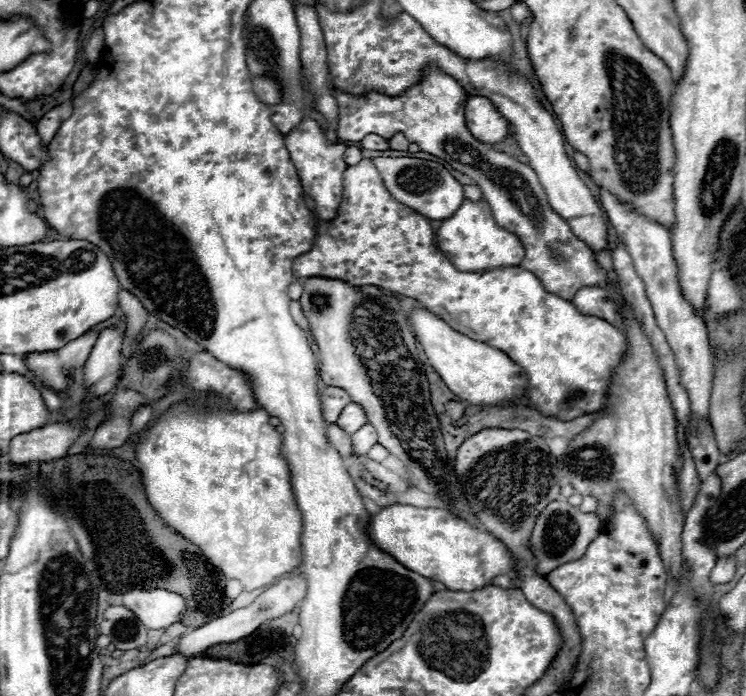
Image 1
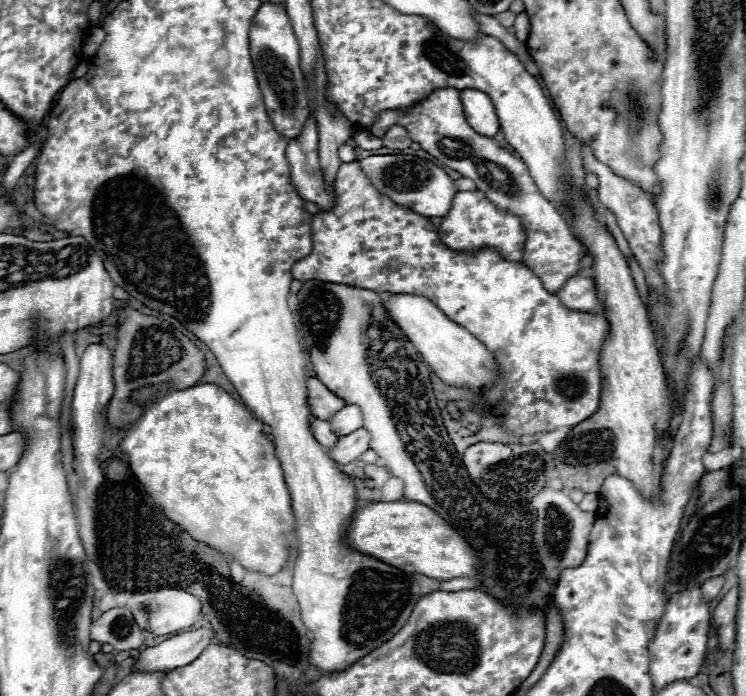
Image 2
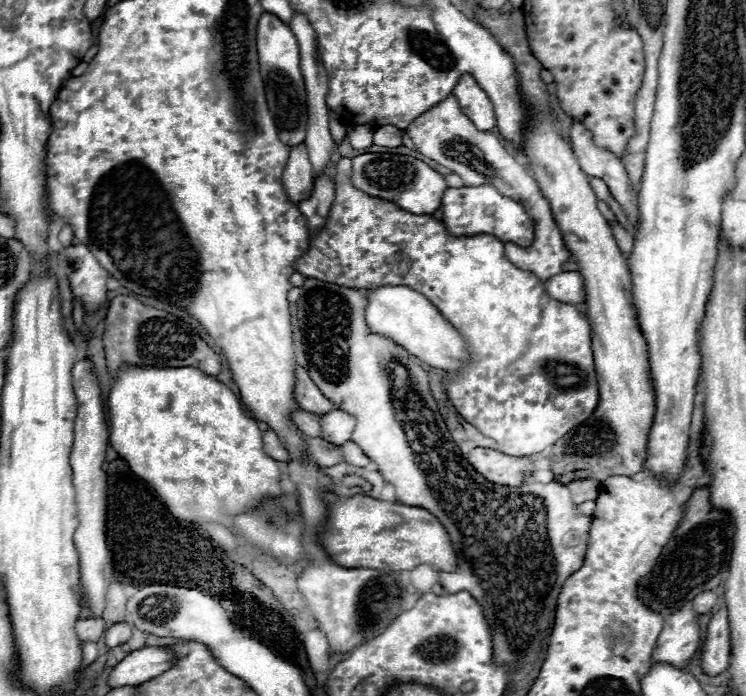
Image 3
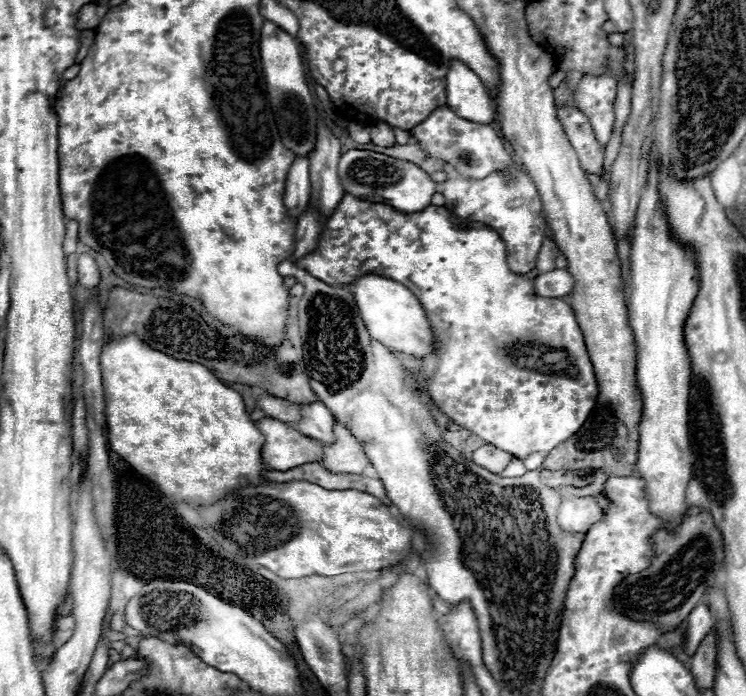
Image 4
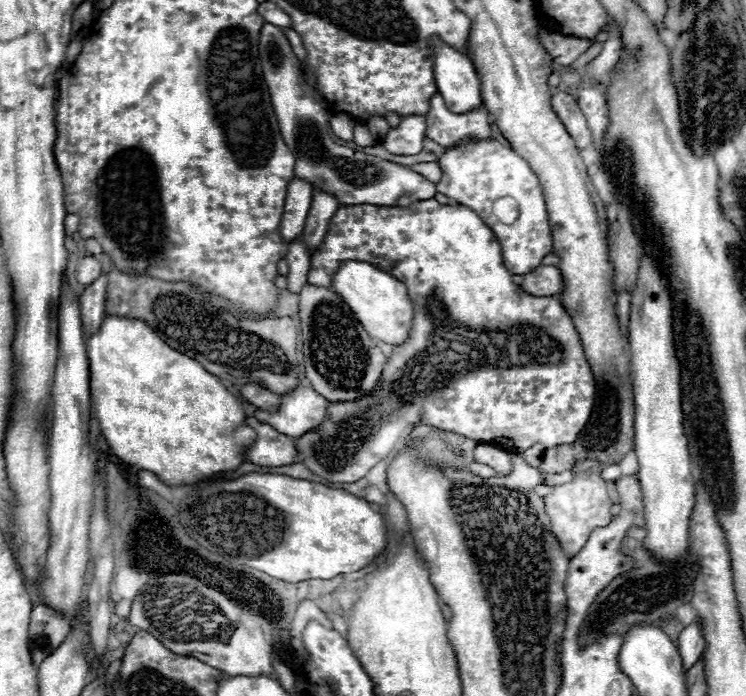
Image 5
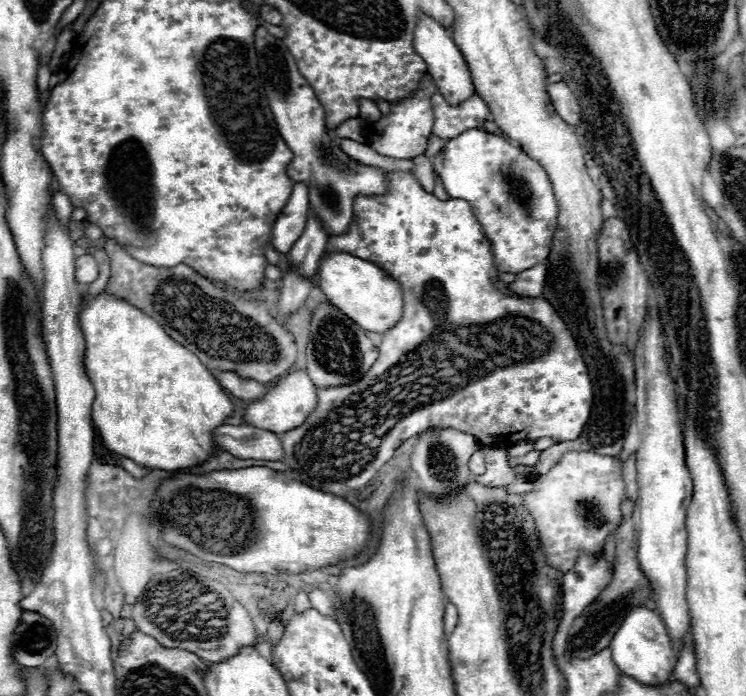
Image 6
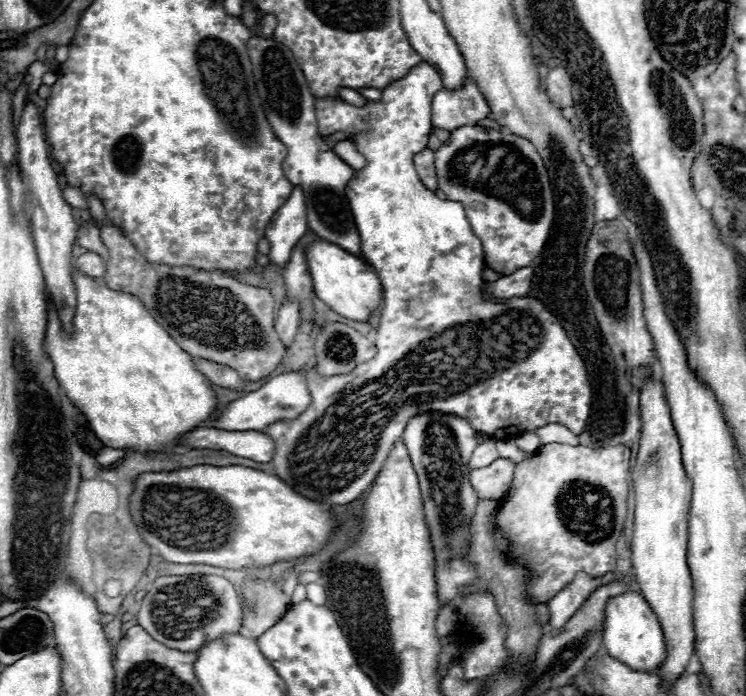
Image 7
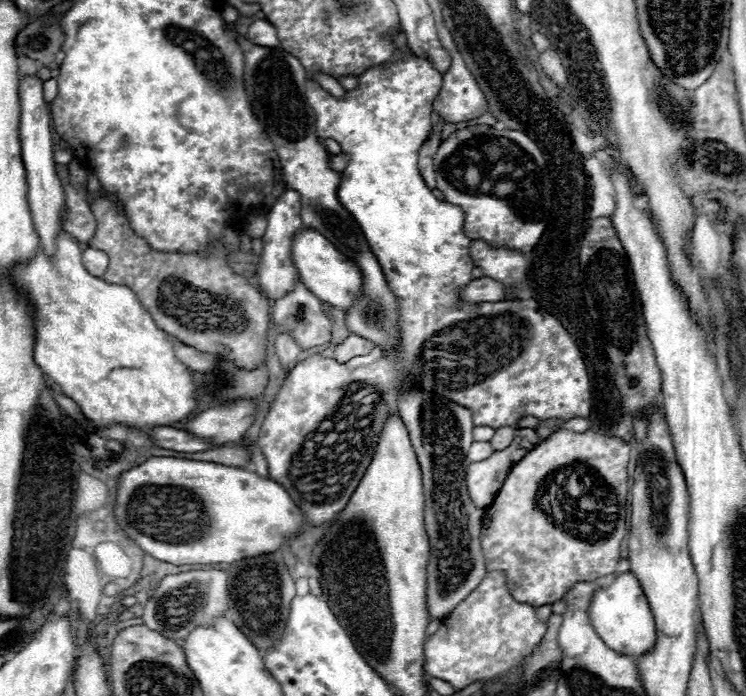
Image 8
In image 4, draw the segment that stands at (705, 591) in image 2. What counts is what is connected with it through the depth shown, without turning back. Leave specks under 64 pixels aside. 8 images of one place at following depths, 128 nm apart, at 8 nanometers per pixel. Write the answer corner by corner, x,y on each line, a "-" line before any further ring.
702,602
686,618
686,634
684,634
684,642
682,642
682,648
686,650
686,654
692,656
712,628
714,628
714,618
712,618
708,606

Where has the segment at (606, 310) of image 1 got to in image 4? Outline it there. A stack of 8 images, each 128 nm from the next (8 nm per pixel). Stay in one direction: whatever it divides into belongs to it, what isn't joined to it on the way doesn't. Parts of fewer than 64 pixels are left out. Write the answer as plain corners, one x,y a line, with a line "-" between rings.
554,268
534,278
534,292
544,298
562,298
570,294
572,288
574,288
574,280
564,268

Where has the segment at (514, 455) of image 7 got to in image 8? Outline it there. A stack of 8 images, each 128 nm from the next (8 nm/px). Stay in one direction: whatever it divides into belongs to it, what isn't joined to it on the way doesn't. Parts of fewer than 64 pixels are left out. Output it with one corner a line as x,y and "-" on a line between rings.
502,426
502,428
496,430
496,434
494,434
494,438
490,440
490,444
492,444
496,450
506,450
506,448
512,444
512,440
514,440
514,432
516,432
516,428
512,428
512,426

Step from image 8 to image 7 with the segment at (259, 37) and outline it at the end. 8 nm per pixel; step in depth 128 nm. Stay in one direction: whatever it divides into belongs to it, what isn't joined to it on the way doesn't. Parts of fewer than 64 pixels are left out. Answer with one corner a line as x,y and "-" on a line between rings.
266,14
266,16
262,16
262,20
260,20
258,34
260,34
262,38
272,38
274,28
276,28
276,18
274,18
272,14

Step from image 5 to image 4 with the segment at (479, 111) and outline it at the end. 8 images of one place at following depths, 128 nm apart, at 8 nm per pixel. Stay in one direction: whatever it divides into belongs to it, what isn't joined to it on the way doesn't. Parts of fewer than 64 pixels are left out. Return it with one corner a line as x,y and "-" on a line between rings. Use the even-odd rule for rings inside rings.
438,106
424,122
412,128
412,132
430,156
454,164
460,170
460,174
464,174
466,178
484,178
486,174
494,170
504,170
508,164
514,162
514,158
504,150
500,136
494,132
490,124
464,120
456,116
448,106
-
456,142
462,142
462,144
456,144

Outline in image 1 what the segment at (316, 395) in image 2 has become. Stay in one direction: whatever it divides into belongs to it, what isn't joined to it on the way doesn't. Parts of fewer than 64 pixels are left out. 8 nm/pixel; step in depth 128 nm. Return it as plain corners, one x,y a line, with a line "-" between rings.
326,386
320,392
320,402
322,402
322,418
326,422
336,422
338,414
342,412
342,408
346,404
350,404
350,396
342,390
342,388
334,388
334,386

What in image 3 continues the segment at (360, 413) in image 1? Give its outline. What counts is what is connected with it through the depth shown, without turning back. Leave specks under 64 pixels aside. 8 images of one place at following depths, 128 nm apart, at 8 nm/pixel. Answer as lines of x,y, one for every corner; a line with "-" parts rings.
332,410
320,416
322,438
334,446
342,446
342,442
350,440
354,430
354,418
342,410

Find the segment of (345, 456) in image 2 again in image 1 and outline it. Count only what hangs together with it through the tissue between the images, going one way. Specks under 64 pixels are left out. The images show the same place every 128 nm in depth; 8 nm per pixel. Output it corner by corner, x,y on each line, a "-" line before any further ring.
366,424
352,434
352,456
364,456
376,444
376,430

